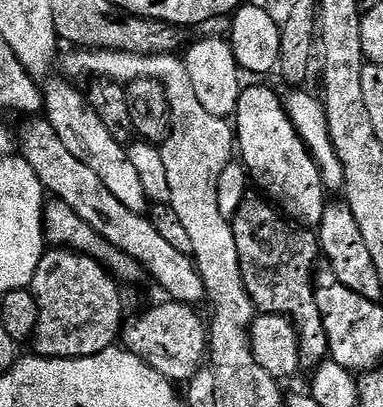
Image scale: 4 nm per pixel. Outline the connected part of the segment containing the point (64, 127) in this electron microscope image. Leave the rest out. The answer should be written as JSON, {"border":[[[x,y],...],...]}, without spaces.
{"border":[[[45,83],[42,88],[42,112],[50,126],[54,126],[54,134],[62,138],[66,150],[70,150],[70,154],[74,154],[74,158],[78,158],[82,166],[90,166],[90,170],[94,170],[94,174],[102,178],[102,186],[106,186],[106,190],[110,190],[110,194],[114,194],[114,198],[118,198],[122,206],[141,214],[149,211],[147,192],[130,162],[125,145],[119,144],[114,134],[110,134],[110,130],[102,126],[102,118],[90,111],[85,93],[81,89],[79,92],[68,84]]]}

